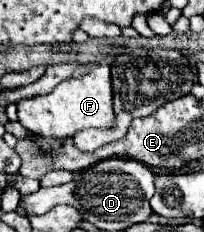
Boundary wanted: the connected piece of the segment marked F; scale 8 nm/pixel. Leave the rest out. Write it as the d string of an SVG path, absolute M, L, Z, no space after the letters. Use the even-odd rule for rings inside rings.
M96 64L92 72L80 78L68 78L60 82L50 94L26 98L16 106L18 106L18 120L26 130L50 138L74 136L76 132L86 128L108 128L114 122L110 68L108 64Z

